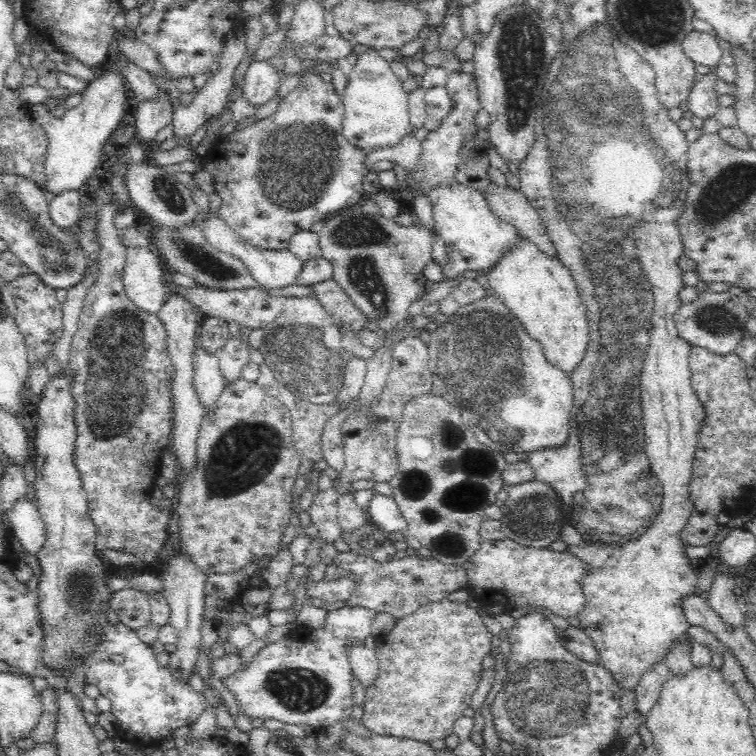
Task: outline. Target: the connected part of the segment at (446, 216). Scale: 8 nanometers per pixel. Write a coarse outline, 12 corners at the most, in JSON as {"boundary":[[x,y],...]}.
{"boundary":[[431,189],[444,279],[488,272],[524,240],[478,189]]}

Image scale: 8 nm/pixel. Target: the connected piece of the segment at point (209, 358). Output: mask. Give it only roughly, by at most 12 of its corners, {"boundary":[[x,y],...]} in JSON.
{"boundary":[[197,343],[193,385],[205,415],[225,385],[217,357]]}

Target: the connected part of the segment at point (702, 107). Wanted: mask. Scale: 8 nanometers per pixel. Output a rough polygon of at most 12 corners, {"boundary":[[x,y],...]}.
{"boundary":[[697,76],[685,103],[700,120],[722,106],[714,89],[718,77]]}

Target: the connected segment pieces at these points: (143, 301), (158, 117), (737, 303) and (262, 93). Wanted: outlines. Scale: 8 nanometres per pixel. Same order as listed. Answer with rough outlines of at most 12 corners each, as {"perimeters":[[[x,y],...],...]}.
{"perimeters":[[[128,246],[123,283],[130,301],[157,315],[167,293],[153,246]],[[170,95],[137,103],[131,119],[140,144],[171,123]],[[705,291],[673,319],[690,345],[735,352],[747,330],[739,296]],[[252,61],[240,97],[259,109],[276,97],[277,68]]]}

